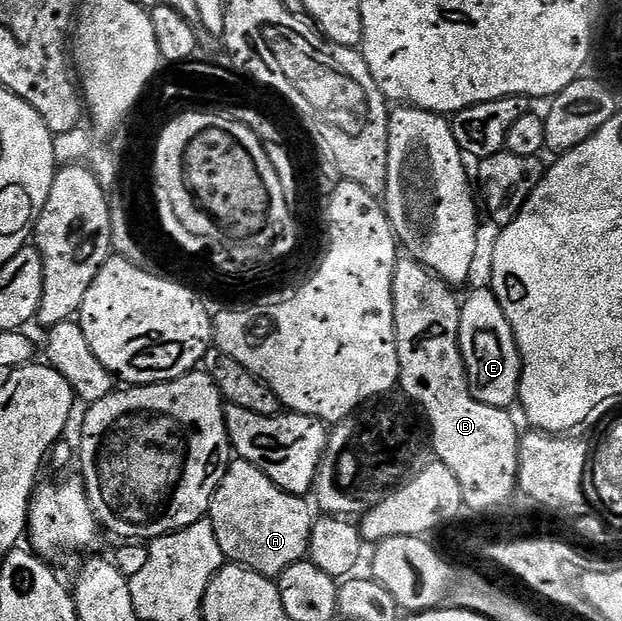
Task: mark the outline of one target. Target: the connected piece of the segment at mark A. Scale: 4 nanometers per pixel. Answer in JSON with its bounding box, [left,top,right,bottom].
[207,460,314,580]

